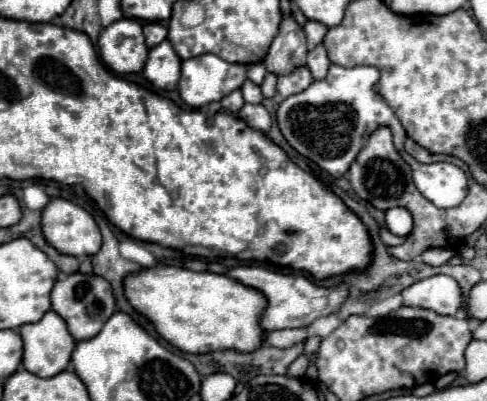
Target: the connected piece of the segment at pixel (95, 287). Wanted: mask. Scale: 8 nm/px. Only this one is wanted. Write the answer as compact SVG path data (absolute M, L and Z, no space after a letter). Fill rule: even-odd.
M69 274L69 276L61 276L53 290L51 290L51 308L65 320L69 334L79 342L79 340L87 340L93 338L101 326L109 320L109 316L115 310L115 298L111 292L111 286L105 278L95 276L95 274ZM89 304L101 304L101 318L89 318L87 314L87 306Z

